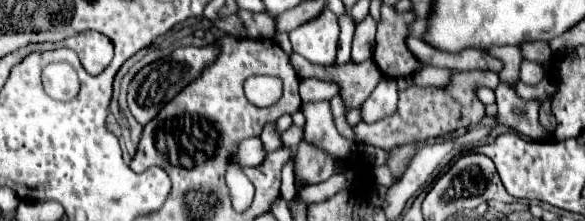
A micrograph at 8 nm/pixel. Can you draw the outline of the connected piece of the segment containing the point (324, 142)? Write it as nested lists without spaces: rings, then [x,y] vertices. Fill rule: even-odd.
[[[313,102],[303,104],[305,108],[305,128],[303,128],[303,142],[311,142],[319,146],[319,150],[327,150],[333,158],[349,160],[353,156],[353,142],[343,138],[331,118],[329,102]]]

